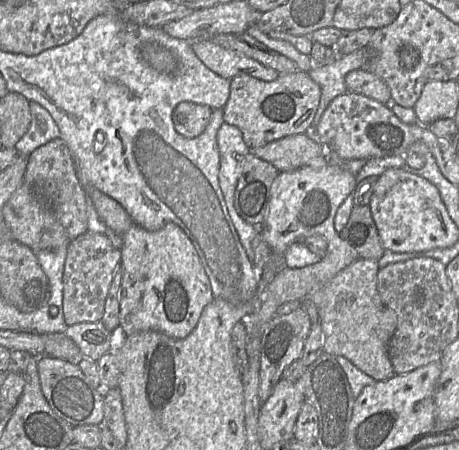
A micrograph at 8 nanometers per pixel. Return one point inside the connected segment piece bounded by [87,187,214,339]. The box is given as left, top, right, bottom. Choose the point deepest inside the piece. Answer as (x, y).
(164, 287)

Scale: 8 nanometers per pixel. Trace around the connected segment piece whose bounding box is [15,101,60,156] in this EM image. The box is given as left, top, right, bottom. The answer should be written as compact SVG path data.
M29 101L31 123L28 131L18 141L15 149L29 156L39 147L60 137L60 130L50 113L36 102Z

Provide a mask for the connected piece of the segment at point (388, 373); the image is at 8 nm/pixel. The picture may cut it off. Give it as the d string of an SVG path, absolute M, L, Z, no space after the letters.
M358 258L306 298L319 310L324 353L343 356L376 381L385 381L395 375L388 344L396 329L396 315L379 295L378 271L377 260Z

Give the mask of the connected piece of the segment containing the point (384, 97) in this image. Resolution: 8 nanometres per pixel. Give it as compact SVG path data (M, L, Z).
M366 67L350 71L345 76L345 85L349 92L365 95L385 105L392 103L387 84Z

